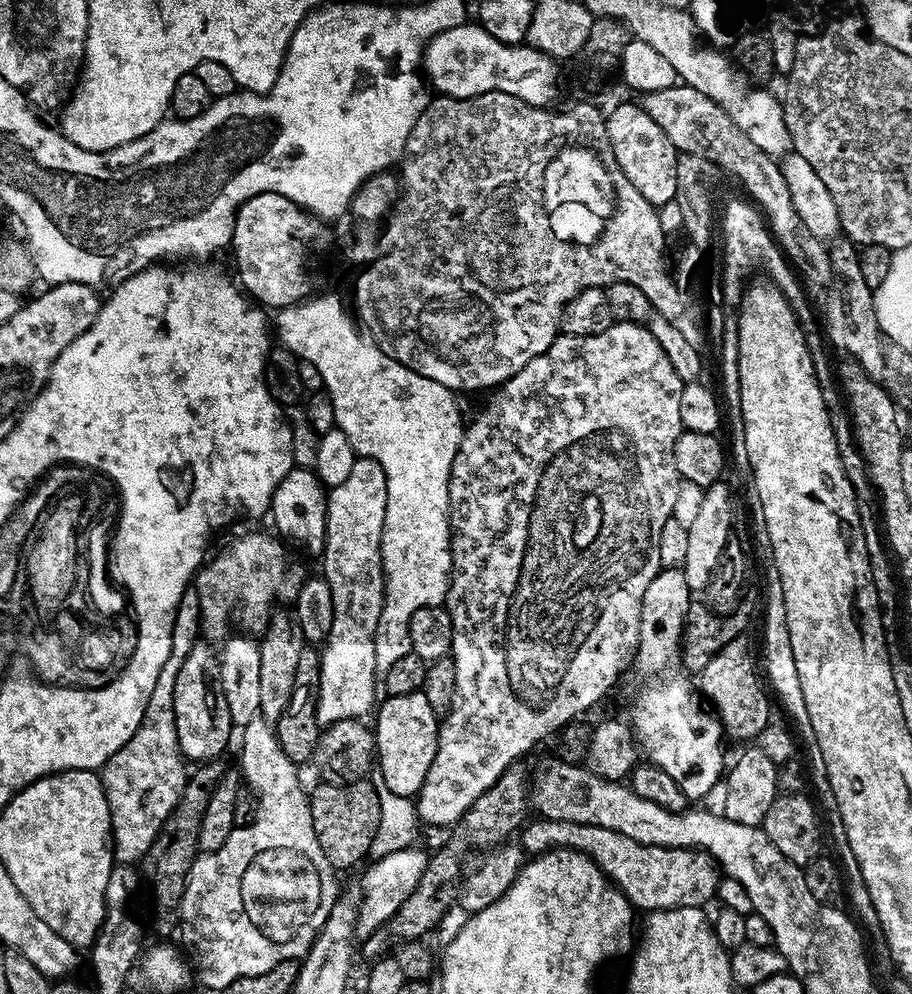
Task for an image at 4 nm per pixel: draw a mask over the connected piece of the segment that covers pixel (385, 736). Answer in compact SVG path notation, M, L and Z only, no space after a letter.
M423 690L414 694L388 696L375 709L375 716L376 755L378 772L380 768L380 776L384 779L383 787L398 796L415 797L426 782L426 770L430 770L430 762L434 762L438 717L434 710L430 710L430 702L426 702Z

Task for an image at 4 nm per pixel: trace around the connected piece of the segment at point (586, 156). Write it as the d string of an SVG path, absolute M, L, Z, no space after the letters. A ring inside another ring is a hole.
M565 146L553 156L552 161L546 166L544 171L544 187L542 189L542 199L544 209L551 224L559 223L560 215L572 208L580 210L583 206L589 215L605 221L610 219L612 207L609 197L612 195L612 184L607 176L607 169L604 168L597 153L591 147L572 148ZM602 184L604 184L604 196L602 196Z

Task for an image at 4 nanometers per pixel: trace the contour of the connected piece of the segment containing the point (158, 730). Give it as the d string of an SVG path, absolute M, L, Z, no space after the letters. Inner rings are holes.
M189 590L176 607L170 658L166 658L166 666L162 666L162 674L158 674L158 682L154 682L154 690L150 690L150 702L146 702L142 722L138 730L134 730L130 742L104 763L102 779L112 811L114 856L121 865L135 865L135 860L143 856L145 859L151 853L152 843L164 829L164 819L170 810L174 810L180 791L184 789L186 761L180 755L178 730L174 726L174 682L178 682L178 670L182 668L186 654L198 642L201 632L200 593Z

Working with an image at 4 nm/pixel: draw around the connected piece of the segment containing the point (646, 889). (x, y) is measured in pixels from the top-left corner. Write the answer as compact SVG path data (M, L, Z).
M536 818L533 824L525 823L519 836L523 851L528 854L549 852L552 848L572 848L576 852L585 852L592 858L593 865L609 876L605 877L624 893L636 910L644 908L643 910L664 912L668 908L698 908L707 905L707 900L711 896L713 899L718 892L717 865L713 857L699 850L639 844L634 842L634 838L626 838L624 834L593 824L543 818Z

